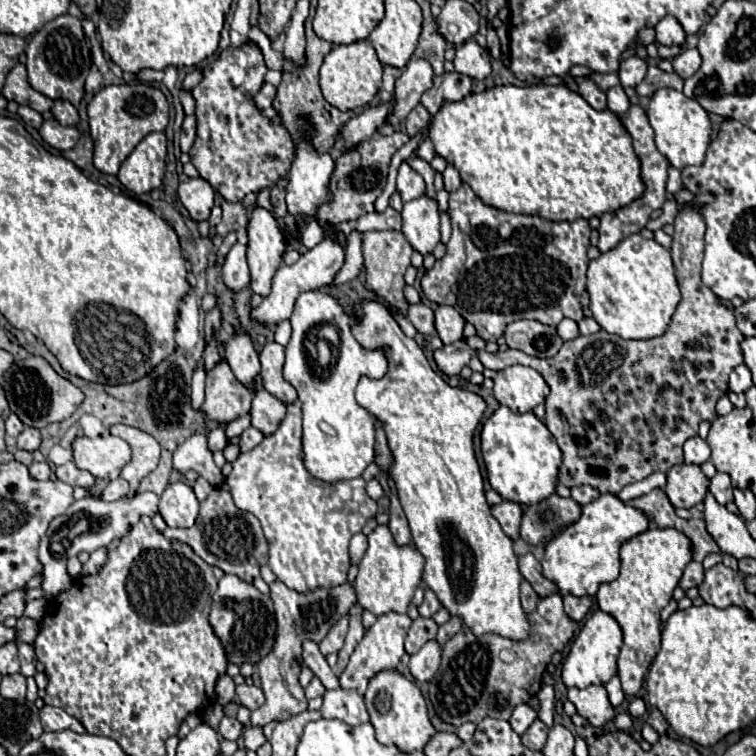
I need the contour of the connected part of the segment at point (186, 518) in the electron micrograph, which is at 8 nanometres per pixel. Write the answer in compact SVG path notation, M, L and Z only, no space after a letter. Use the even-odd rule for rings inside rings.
M186 482L170 484L160 496L160 514L170 528L190 528L198 516L198 500Z

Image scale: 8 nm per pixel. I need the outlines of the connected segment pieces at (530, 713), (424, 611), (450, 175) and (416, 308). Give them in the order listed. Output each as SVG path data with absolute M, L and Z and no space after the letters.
M520 704L520 706L514 708L514 712L512 712L512 716L510 716L510 724L512 724L512 728L514 728L516 734L524 734L524 732L528 730L528 726L530 726L536 718L538 718L538 714L536 714L534 708L530 708L528 704Z
M424 586L424 602L422 602L422 606L418 608L420 616L432 616L432 614L436 614L440 608L442 608L442 602L438 600L438 596L436 596L428 586Z
M448 164L448 166L446 166L446 170L442 172L442 176L444 176L444 188L446 188L448 192L454 192L454 190L462 184L460 172L458 172L452 164Z
M412 304L408 310L408 320L414 324L414 328L420 334L436 334L434 326L434 312L424 304Z

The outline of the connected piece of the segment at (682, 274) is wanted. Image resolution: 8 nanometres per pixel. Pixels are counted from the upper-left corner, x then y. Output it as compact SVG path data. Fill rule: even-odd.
M680 188L678 192L672 194L672 198L676 200L676 204L680 206L680 212L674 220L674 236L672 236L672 258L674 258L674 266L676 266L676 274L678 274L678 284L680 284L680 290L682 290L682 302L678 304L678 310L666 330L666 334L662 338L650 338L650 340L624 340L620 336L614 336L614 334L608 334L604 330L596 332L596 334L590 334L590 336L578 336L576 340L570 340L570 342L564 342L562 350L554 356L554 358L534 358L534 356L528 356L520 350L506 350L506 352L496 352L496 354L490 354L486 350L480 350L478 358L480 362L484 364L484 368L490 368L490 370L502 370L506 366L512 366L512 364L524 364L524 366L530 366L534 370L538 370L544 380L548 382L550 386L550 396L546 398L546 426L548 430L552 432L552 436L556 438L560 450L562 450L562 456L566 460L566 466L562 462L560 466L560 474L558 474L558 480L560 484L568 486L568 488L574 488L574 486L582 486L582 484L590 484L594 488L598 488L602 494L618 494L624 486L628 484L634 484L634 482L640 482L644 480L646 476L650 476L652 472L668 472L672 466L676 464L682 464L684 462L684 454L682 454L682 446L688 438L696 436L698 434L698 424L700 420L714 420L716 418L716 412L714 412L714 406L718 402L718 398L722 398L724 394L728 394L728 376L730 372L742 364L742 340L744 336L740 334L740 330L736 328L736 318L734 318L734 312L730 308L726 308L718 296L706 288L700 280L700 264L702 264L702 256L704 256L704 234L706 234L706 222L704 222L704 216L702 216L702 208L704 204L696 204L696 196L688 190L688 188Z

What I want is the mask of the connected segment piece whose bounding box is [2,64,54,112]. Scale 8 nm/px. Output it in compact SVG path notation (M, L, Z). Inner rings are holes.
M16 64L8 78L6 78L6 84L2 88L2 96L6 100L14 100L18 104L24 104L24 106L30 106L32 110L36 112L46 112L52 108L52 100L42 96L40 92L36 92L30 84L28 84L28 78L26 78L26 66L24 64Z

